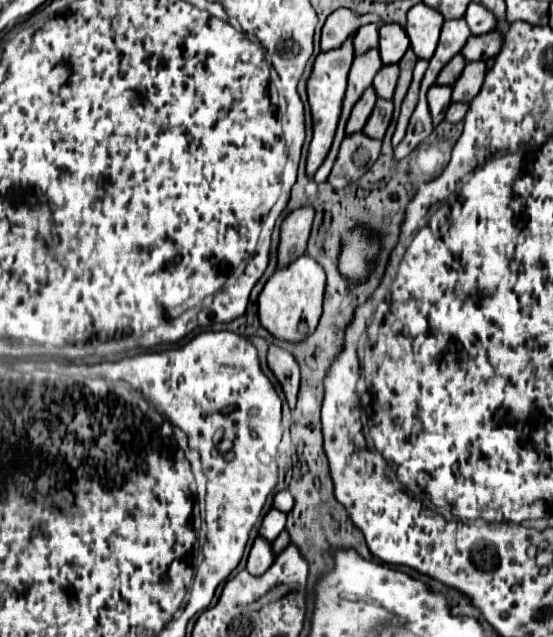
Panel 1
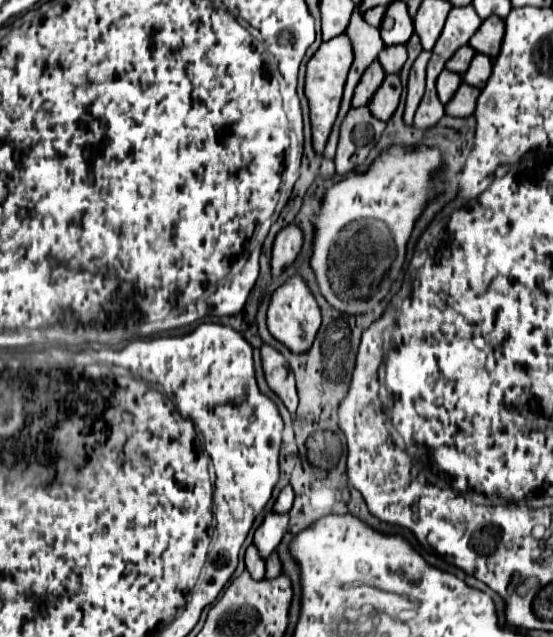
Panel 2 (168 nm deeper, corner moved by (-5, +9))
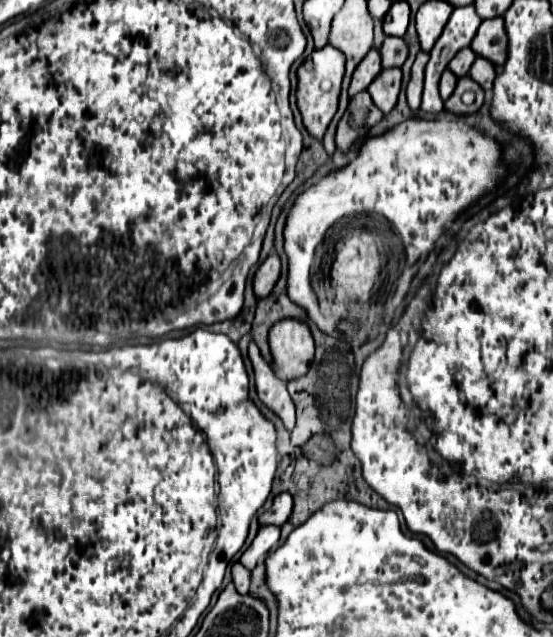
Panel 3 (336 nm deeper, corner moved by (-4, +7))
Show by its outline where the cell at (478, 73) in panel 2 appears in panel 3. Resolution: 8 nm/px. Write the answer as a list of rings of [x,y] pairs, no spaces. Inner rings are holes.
[[[477,56],[477,60],[473,62],[471,70],[469,70],[469,76],[483,88],[483,90],[491,90],[493,88],[493,80],[495,80],[495,66],[487,60],[487,58],[481,58]]]

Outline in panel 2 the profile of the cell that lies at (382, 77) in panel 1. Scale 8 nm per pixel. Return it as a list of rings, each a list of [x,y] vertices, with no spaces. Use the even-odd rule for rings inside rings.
[[[396,44],[396,46],[386,46],[380,56],[378,56],[382,68],[386,74],[398,74],[400,68],[406,62],[406,46],[404,44]]]

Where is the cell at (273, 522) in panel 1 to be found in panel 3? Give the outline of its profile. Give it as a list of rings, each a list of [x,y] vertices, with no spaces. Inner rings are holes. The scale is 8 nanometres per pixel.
[[[261,526],[253,544],[243,552],[241,564],[253,570],[257,562],[261,562],[273,548],[277,548],[279,542],[279,528],[277,526]]]

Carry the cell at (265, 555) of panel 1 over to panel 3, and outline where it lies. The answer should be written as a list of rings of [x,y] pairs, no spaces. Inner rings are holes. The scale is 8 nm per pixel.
[[[241,562],[233,564],[233,582],[239,594],[247,594],[249,586],[251,586],[251,570],[243,568]]]

